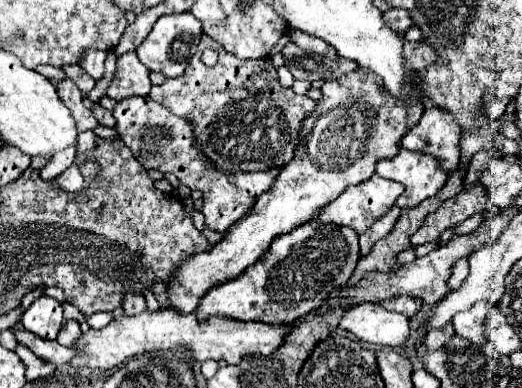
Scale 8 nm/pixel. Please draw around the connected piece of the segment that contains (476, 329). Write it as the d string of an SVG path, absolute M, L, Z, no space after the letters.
M476 302L476 306L472 306L472 310L456 314L456 318L452 320L454 332L462 338L468 338L474 344L486 344L488 336L484 332L484 320L492 306L494 304L490 304L490 302Z

